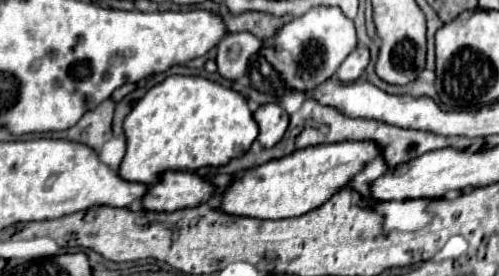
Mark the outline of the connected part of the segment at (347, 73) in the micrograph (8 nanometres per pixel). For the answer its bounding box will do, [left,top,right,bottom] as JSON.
[334,46,370,82]

